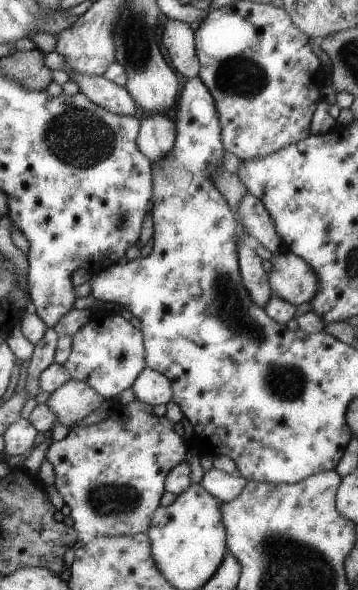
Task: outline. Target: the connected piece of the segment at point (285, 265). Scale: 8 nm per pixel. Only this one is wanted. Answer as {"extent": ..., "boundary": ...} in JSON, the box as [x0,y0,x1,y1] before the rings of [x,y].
{"extent":[268,250,317,306],"boundary":[[[282,250],[272,253],[269,261],[268,282],[273,294],[294,306],[317,295],[315,272],[300,257]]]}

